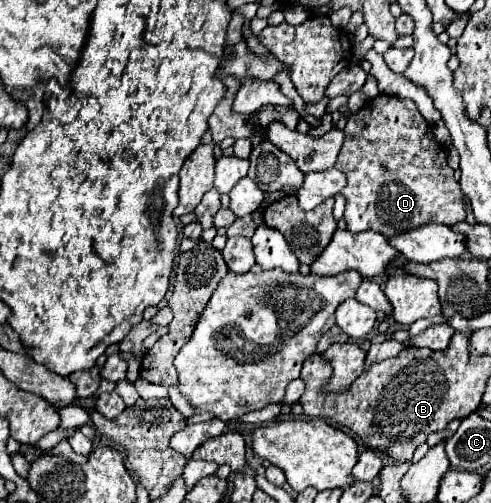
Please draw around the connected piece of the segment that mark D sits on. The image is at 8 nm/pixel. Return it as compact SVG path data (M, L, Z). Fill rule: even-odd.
M379 94L377 98L369 100L357 114L349 116L343 132L345 144L339 152L335 168L347 174L347 186L341 194L347 198L345 220L351 232L375 230L387 238L393 238L425 224L453 226L465 220L465 194L461 192L459 182L453 178L453 168L447 164L445 148L433 138L433 128L429 122L425 122L425 118L421 118L415 102Z

